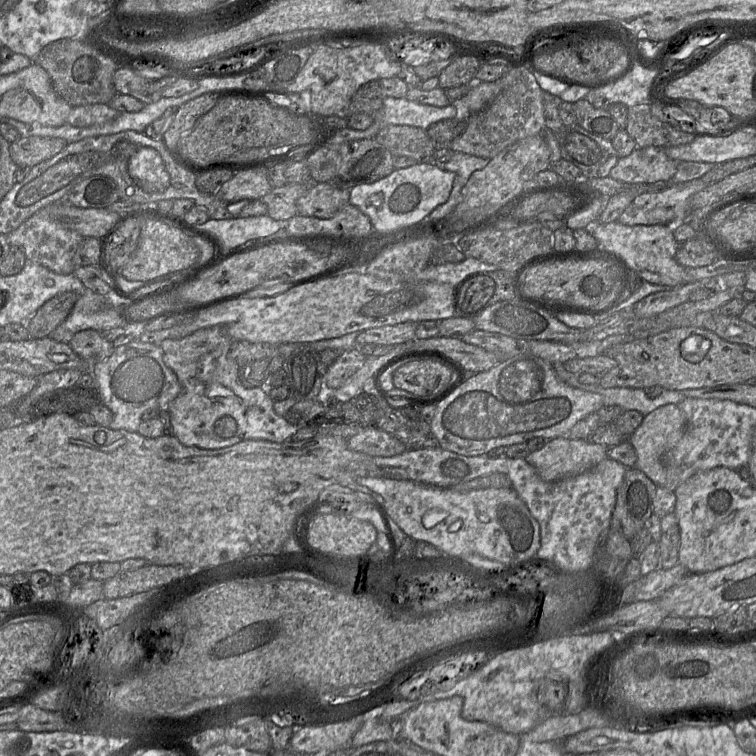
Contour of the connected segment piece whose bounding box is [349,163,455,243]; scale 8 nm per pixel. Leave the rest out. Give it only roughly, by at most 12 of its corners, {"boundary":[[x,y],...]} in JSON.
{"boundary":[[394,169],[354,186],[349,203],[384,243],[426,224],[453,172]]}

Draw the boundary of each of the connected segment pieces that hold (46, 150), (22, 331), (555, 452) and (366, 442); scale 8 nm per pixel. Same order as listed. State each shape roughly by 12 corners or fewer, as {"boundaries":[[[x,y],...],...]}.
{"boundaries":[[[21,136],[10,143],[17,165],[33,167],[58,154],[58,137]],[[60,293],[4,328],[12,341],[47,338],[77,299]],[[557,437],[526,461],[542,480],[581,473],[608,457],[590,439]],[[374,426],[347,439],[348,447],[372,457],[391,457],[408,448]]]}

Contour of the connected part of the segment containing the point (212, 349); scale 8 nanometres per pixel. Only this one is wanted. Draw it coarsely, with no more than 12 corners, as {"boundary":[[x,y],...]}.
{"boundary":[[223,326],[159,346],[181,390],[183,445],[290,441],[264,386],[247,388]]}

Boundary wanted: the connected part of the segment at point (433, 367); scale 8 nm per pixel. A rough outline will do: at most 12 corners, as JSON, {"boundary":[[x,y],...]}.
{"boundary":[[426,359],[403,362],[392,382],[417,397],[435,398],[462,373]]}

